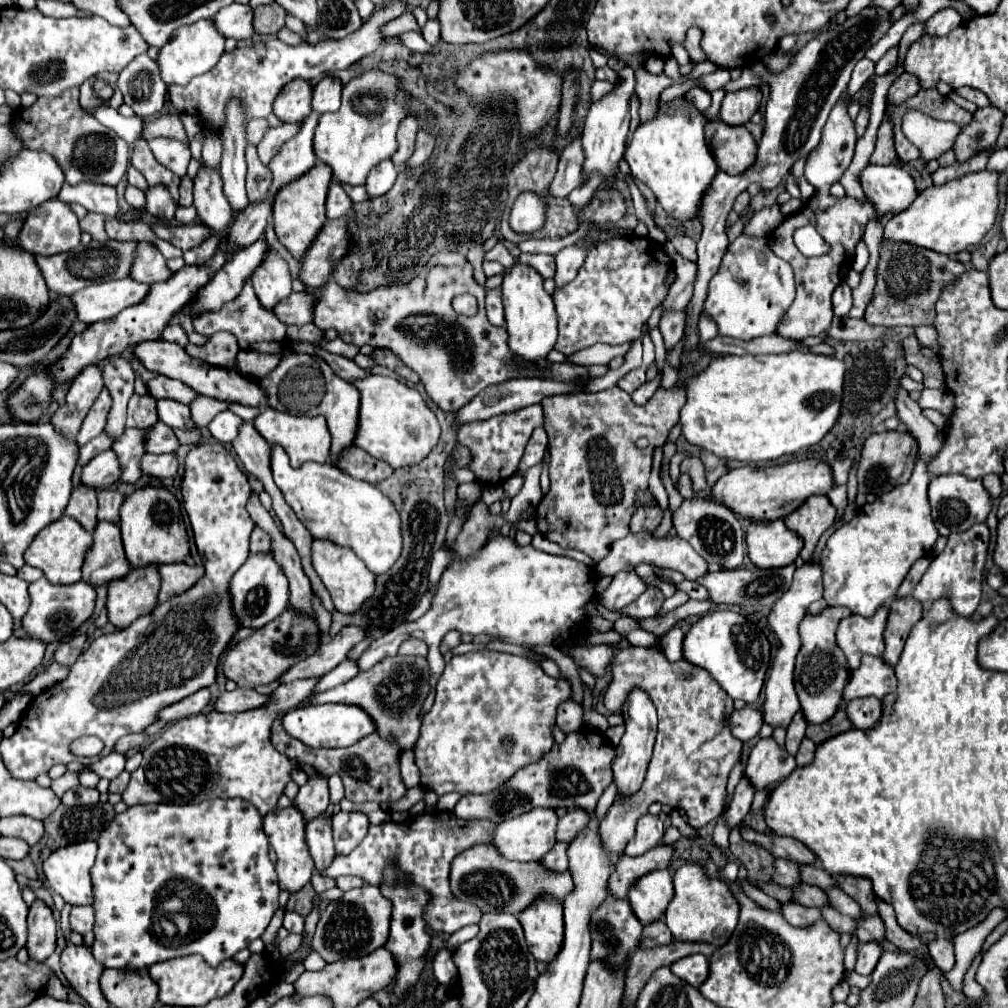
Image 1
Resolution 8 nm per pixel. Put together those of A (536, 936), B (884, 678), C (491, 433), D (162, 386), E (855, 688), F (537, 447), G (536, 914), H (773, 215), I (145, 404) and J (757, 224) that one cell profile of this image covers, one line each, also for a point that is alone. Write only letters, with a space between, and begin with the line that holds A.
A G
B E
C
D
F
H J
I

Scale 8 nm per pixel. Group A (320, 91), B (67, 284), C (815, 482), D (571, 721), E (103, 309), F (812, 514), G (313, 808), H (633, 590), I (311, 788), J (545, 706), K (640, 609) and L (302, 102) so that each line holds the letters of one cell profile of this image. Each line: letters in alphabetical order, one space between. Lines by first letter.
A
B
C
D
E
F
G I
H
J
K
L

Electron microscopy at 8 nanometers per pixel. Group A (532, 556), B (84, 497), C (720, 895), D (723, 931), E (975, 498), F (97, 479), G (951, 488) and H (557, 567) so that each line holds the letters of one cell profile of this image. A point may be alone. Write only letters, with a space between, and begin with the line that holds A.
A H
B
C D
E G
F

